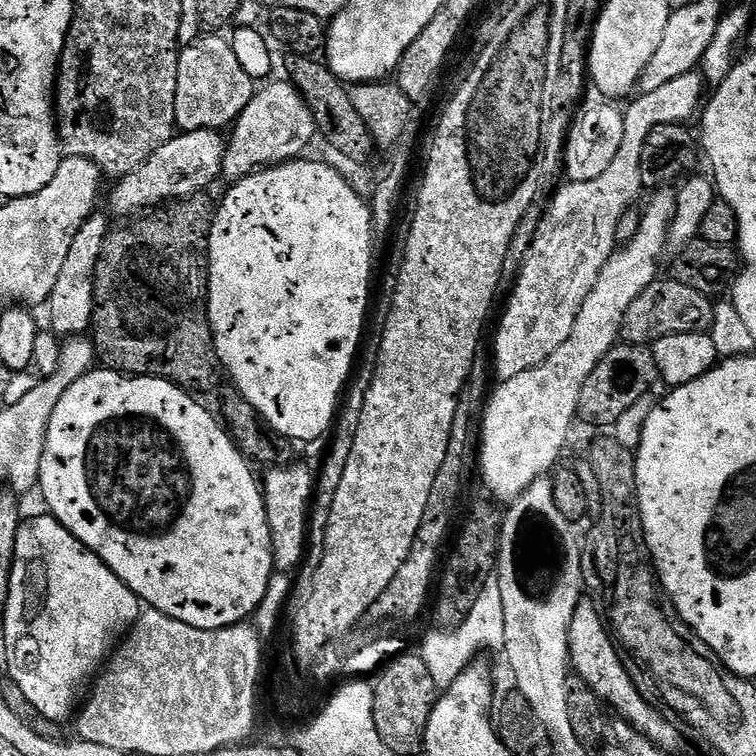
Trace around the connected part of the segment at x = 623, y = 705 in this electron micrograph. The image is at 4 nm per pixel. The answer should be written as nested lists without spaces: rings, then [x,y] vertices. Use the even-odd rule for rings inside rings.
[[[588,598],[581,599],[572,619],[568,645],[572,655],[570,664],[575,675],[581,676],[592,687],[594,694],[598,694],[609,709],[615,710],[617,708],[624,715],[621,717],[627,723],[631,724],[637,732],[643,734],[650,742],[657,744],[665,754],[678,751],[681,729],[657,705],[649,702],[640,693],[638,686],[628,673],[628,665],[623,655],[618,651],[617,641],[606,631],[606,620],[601,609],[597,608],[588,601]]]

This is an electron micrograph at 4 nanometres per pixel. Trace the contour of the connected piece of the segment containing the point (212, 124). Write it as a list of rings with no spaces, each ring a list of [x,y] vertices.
[[[208,34],[197,44],[192,44],[180,53],[178,68],[178,94],[176,95],[176,127],[180,132],[197,132],[214,128],[227,129],[235,125],[240,115],[250,106],[256,95],[257,85],[238,62],[238,54],[231,43],[220,34]]]

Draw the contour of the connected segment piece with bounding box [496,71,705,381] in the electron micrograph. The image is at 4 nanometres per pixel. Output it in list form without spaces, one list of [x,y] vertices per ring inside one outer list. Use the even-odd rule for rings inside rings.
[[[699,71],[687,72],[682,74],[682,78],[674,78],[674,82],[666,82],[666,86],[659,90],[637,95],[631,101],[633,104],[626,108],[624,141],[618,150],[618,158],[610,164],[610,170],[590,182],[565,183],[565,188],[553,198],[548,208],[548,229],[530,244],[529,261],[519,273],[516,293],[500,320],[500,333],[496,336],[496,372],[501,381],[546,362],[554,350],[561,348],[570,338],[584,303],[590,298],[609,258],[617,251],[617,234],[623,214],[637,203],[640,191],[646,188],[646,145],[649,137],[659,124],[684,124],[696,111],[696,115],[701,111],[705,96],[704,80],[700,75]]]

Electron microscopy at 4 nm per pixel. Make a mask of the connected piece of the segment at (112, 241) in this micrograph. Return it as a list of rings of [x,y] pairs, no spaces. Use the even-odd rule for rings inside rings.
[[[185,198],[175,202],[165,203],[163,206],[149,211],[148,216],[144,221],[141,222],[140,228],[136,228],[133,232],[116,232],[113,231],[109,235],[108,239],[104,241],[104,251],[100,255],[100,262],[96,272],[96,285],[97,285],[97,295],[96,295],[96,315],[94,317],[94,333],[96,332],[98,338],[96,337],[96,344],[98,347],[98,352],[101,357],[104,356],[109,365],[115,371],[125,373],[129,376],[156,376],[159,380],[169,380],[171,384],[178,384],[181,388],[185,390],[196,390],[192,388],[212,388],[220,380],[220,372],[222,376],[222,365],[220,362],[220,357],[216,354],[216,339],[212,336],[212,321],[208,319],[208,235],[212,232],[212,222],[214,219],[214,208],[207,204],[206,201],[200,200],[204,198]]]

